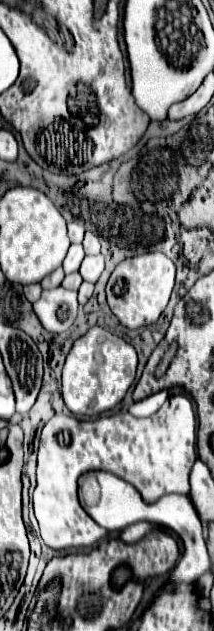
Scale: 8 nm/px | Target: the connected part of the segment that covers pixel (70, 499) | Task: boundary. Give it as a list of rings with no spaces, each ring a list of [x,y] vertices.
[[[171,396],[159,412],[149,418],[135,418],[129,412],[117,412],[113,416],[101,416],[97,420],[77,420],[73,416],[55,414],[41,432],[39,458],[37,458],[37,486],[33,490],[33,508],[39,522],[39,534],[43,542],[53,550],[65,548],[87,548],[107,536],[107,530],[91,520],[91,516],[81,508],[77,498],[77,480],[83,472],[105,470],[133,484],[145,502],[155,502],[163,494],[187,494],[191,464],[197,460],[197,420],[187,396]]]

